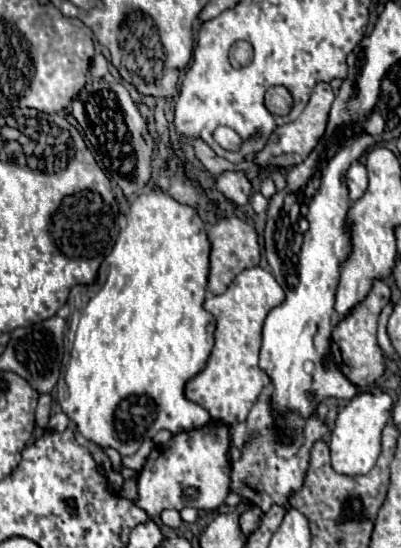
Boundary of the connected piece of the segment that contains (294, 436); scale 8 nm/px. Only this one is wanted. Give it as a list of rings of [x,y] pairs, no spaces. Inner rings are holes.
[[[262,397],[254,403],[252,411],[248,413],[246,421],[242,423],[234,423],[228,427],[230,429],[230,441],[232,445],[242,453],[238,463],[232,463],[232,491],[240,495],[240,499],[244,501],[244,489],[248,487],[250,491],[254,491],[254,505],[258,505],[262,511],[268,511],[272,505],[280,505],[286,507],[290,497],[302,489],[304,479],[306,479],[306,471],[310,465],[310,449],[316,441],[326,439],[326,435],[330,433],[326,421],[314,413],[310,417],[302,417],[296,411],[290,413],[278,413],[272,409],[272,401],[270,397]]]

